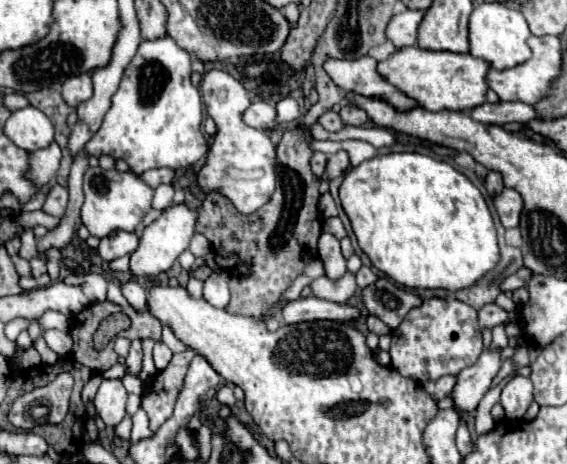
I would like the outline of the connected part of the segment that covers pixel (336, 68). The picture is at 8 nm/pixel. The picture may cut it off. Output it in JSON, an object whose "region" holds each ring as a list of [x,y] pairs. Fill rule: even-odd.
{"region":[[[328,57],[324,61],[324,71],[344,91],[360,93],[366,97],[382,97],[400,111],[416,107],[416,101],[412,101],[410,97],[400,93],[396,87],[388,85],[376,73],[376,59],[372,59],[372,57],[360,57],[360,59]]]}

